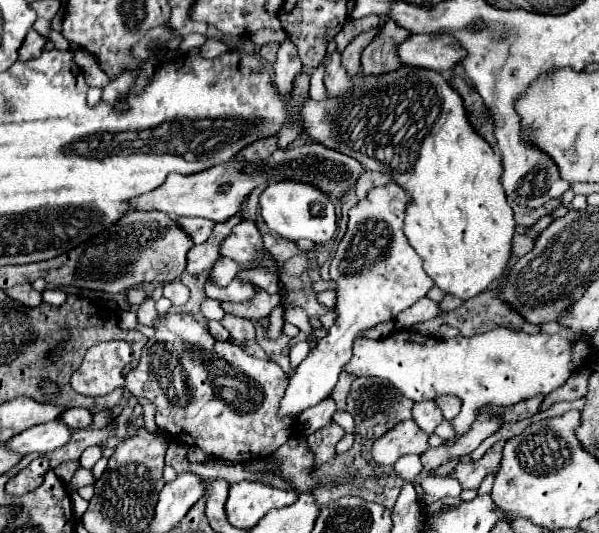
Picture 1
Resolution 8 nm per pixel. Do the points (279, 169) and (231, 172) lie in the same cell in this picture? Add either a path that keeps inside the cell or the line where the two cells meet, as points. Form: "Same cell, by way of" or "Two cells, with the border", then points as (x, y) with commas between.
Same cell, by way of (250, 178)

